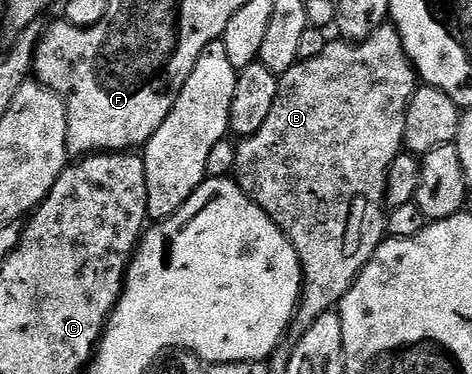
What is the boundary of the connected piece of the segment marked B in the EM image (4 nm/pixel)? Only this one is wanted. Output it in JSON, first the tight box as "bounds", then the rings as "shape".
{"bounds":[233,26,419,337],"shape":[[[378,26],[372,36],[360,42],[346,42],[340,38],[334,39],[315,58],[298,60],[287,74],[279,77],[275,106],[271,106],[271,114],[267,114],[267,122],[253,136],[244,137],[237,144],[237,157],[233,172],[237,185],[253,199],[256,204],[267,213],[283,230],[283,234],[295,246],[297,257],[301,263],[301,300],[297,304],[297,315],[293,317],[291,332],[299,337],[313,325],[315,318],[325,312],[332,312],[341,303],[341,299],[351,290],[357,275],[367,266],[367,262],[375,254],[381,241],[387,236],[387,209],[385,207],[385,191],[387,190],[387,174],[391,170],[391,162],[403,151],[405,143],[405,127],[407,126],[407,106],[413,95],[417,93],[419,77],[413,68],[409,55],[405,52],[403,42],[399,38],[396,28],[392,26]]]}

